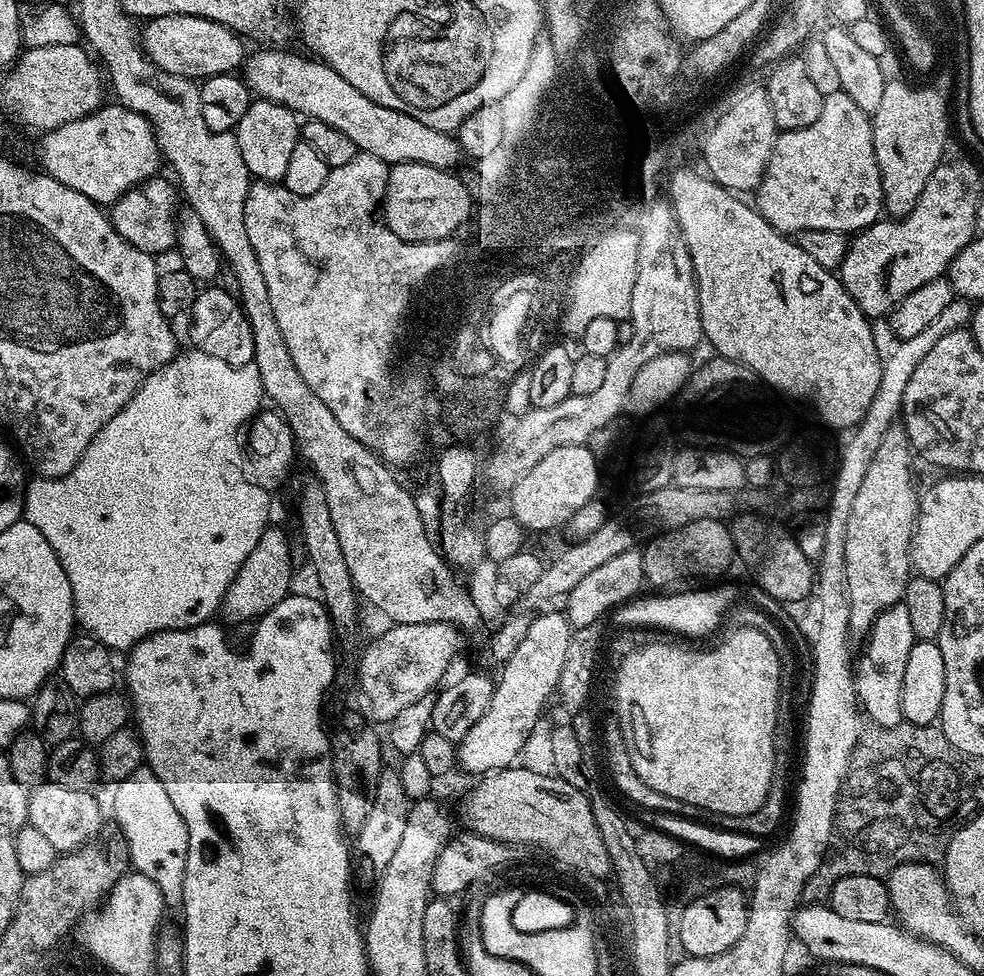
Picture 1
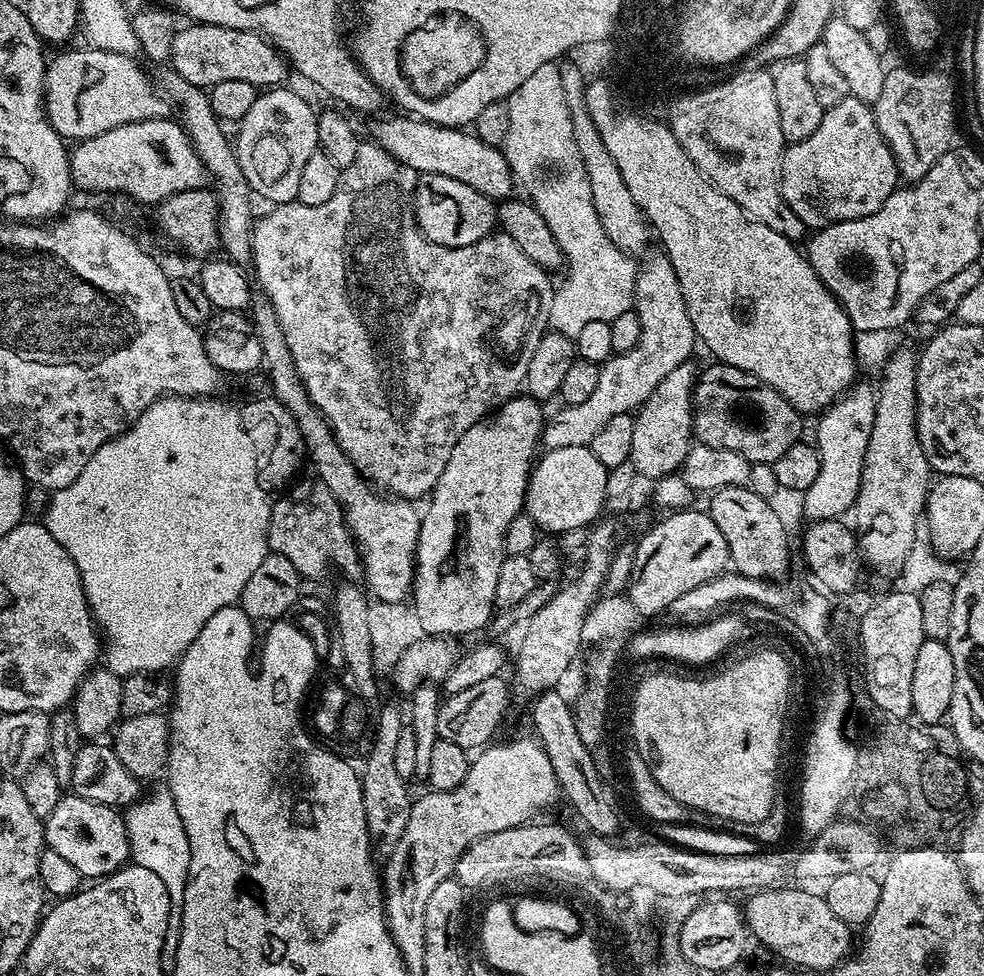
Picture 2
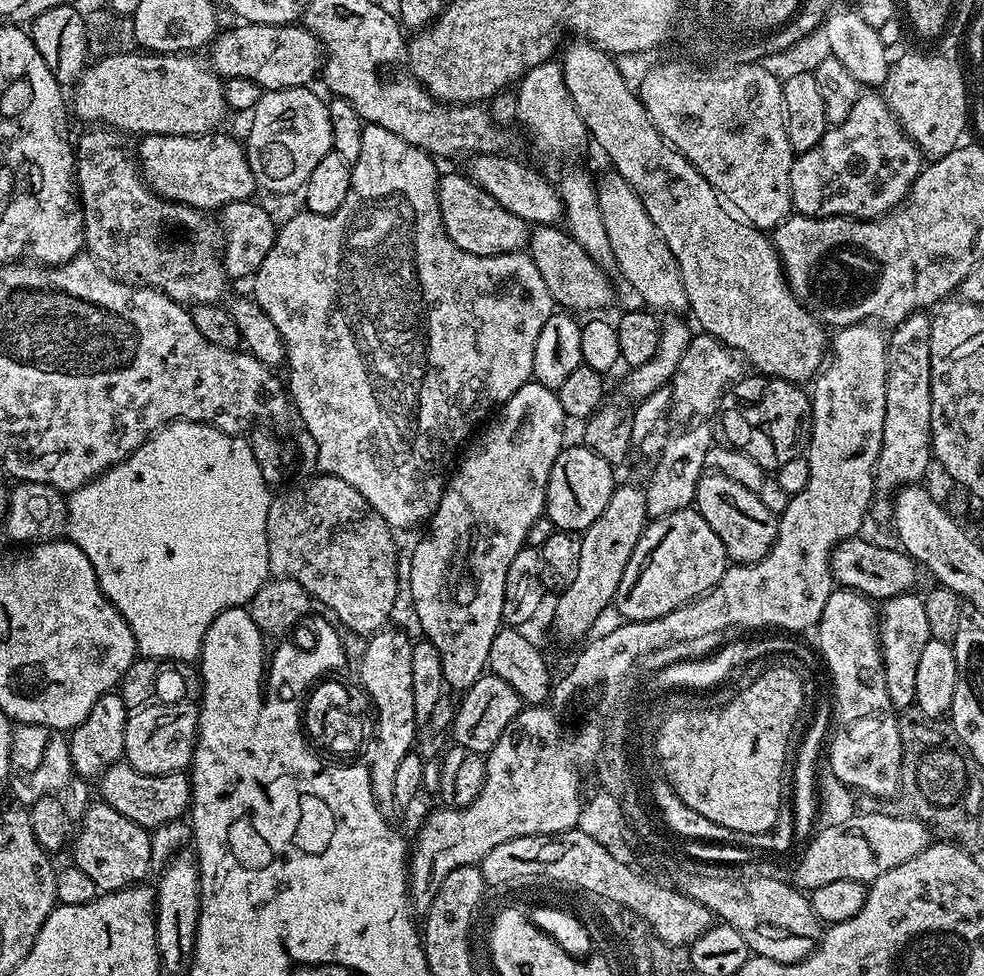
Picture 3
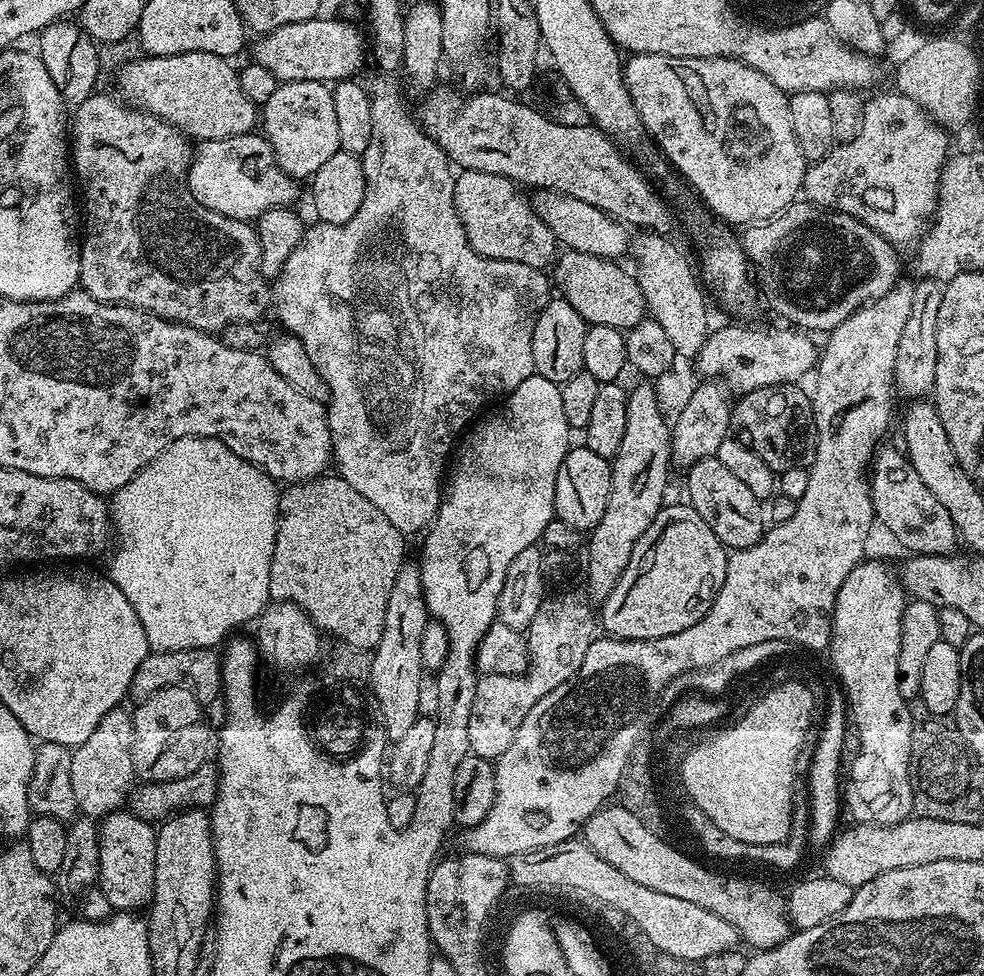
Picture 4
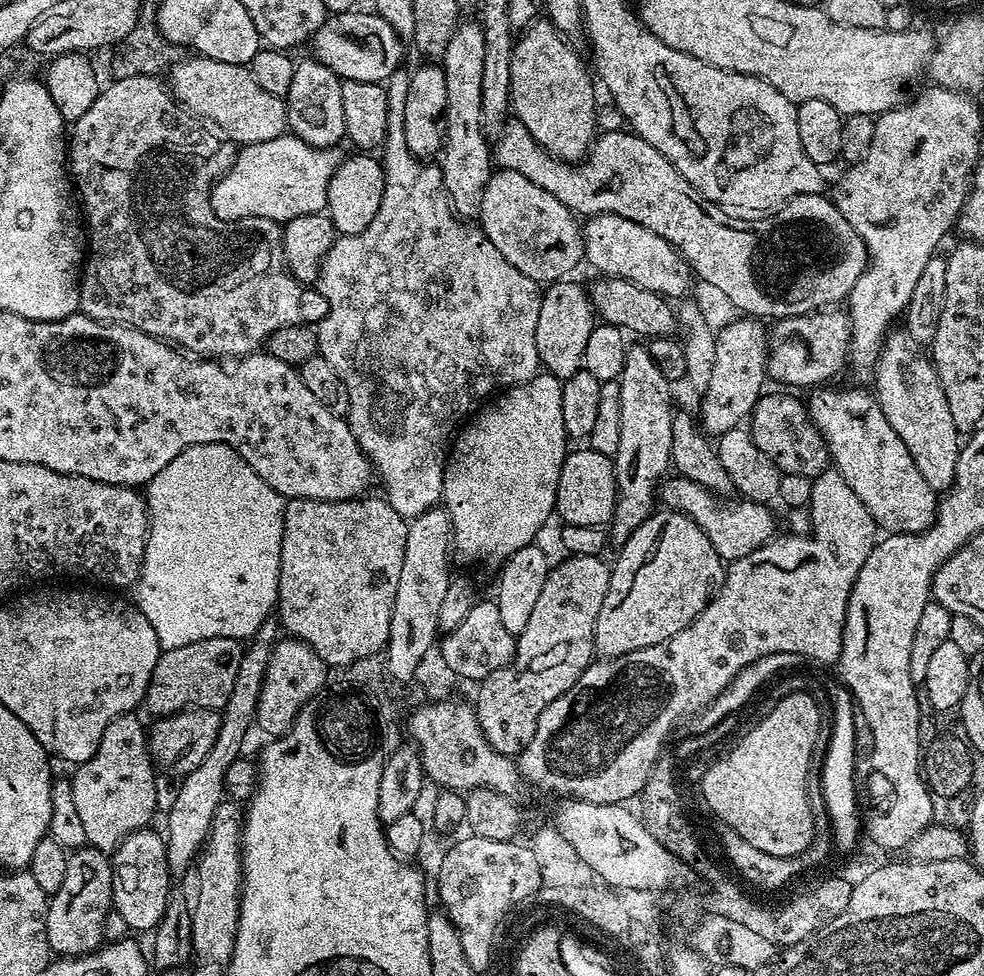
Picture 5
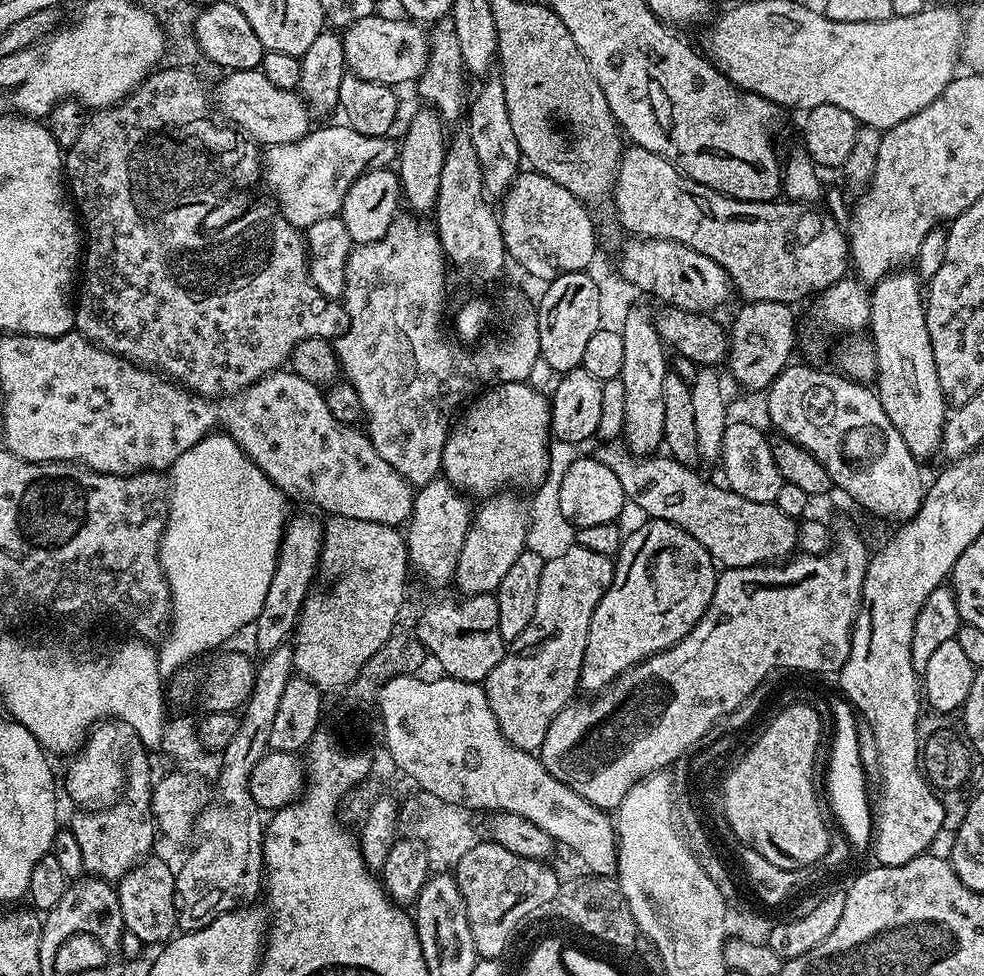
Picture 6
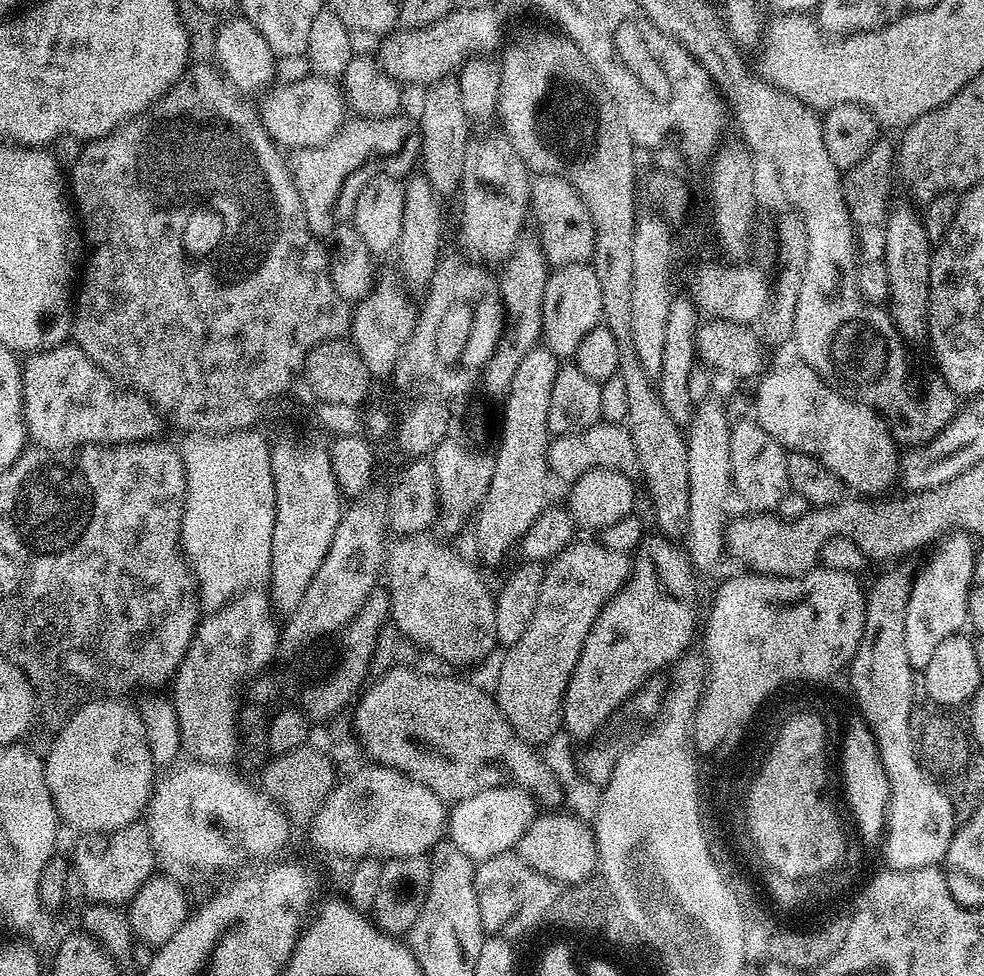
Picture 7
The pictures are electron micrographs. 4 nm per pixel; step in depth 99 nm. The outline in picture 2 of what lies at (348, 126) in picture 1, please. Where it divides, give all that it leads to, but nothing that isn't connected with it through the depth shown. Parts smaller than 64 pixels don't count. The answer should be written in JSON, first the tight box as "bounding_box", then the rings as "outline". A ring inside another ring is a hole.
{"bounding_box":[371,114,514,202],"outline":[[[410,114],[396,115],[400,116],[381,115],[376,118],[381,120],[373,122],[371,139],[380,144],[382,150],[398,158],[398,162],[413,168],[418,174],[442,174],[446,178],[454,178],[454,182],[463,182],[493,202],[507,200],[513,195],[514,177],[497,145],[482,142],[464,128],[443,128],[440,124],[432,124]]]}

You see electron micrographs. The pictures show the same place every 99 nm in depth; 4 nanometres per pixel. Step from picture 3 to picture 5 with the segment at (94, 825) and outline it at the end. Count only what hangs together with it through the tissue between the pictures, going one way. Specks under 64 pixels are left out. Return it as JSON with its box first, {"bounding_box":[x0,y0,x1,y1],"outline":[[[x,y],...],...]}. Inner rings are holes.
{"bounding_box":[110,827,174,934],"outline":[[[146,827],[132,832],[110,856],[112,861],[112,906],[114,911],[122,914],[126,926],[133,933],[145,932],[148,934],[155,930],[160,925],[160,919],[166,914],[166,906],[173,895],[174,878],[168,869],[164,838],[159,831],[157,833],[152,831],[151,827]]]}

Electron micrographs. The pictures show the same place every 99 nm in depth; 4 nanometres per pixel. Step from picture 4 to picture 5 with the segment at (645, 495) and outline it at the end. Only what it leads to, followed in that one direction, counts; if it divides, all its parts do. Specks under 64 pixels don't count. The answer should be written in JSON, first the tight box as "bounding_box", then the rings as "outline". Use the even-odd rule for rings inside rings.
{"bounding_box":[610,342,674,546],"outline":[[[640,342],[633,343],[626,354],[626,362],[622,366],[622,374],[620,375],[620,393],[622,394],[622,434],[618,441],[618,454],[614,458],[616,465],[616,509],[610,521],[610,540],[613,545],[622,546],[630,538],[630,534],[634,534],[634,530],[638,530],[638,526],[642,526],[642,522],[646,522],[646,518],[652,515],[658,504],[658,489],[661,487],[662,481],[665,479],[664,471],[670,468],[672,464],[672,418],[674,415],[674,407],[672,408],[672,390],[673,385],[663,376],[660,364],[653,358],[649,349]]]}

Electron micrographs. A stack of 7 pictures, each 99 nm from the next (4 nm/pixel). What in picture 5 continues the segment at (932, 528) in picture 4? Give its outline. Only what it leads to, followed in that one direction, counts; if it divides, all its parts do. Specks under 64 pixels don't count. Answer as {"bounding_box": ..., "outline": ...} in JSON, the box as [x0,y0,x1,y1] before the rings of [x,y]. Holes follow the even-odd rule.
{"bounding_box":[807,386,938,534],"outline":[[[832,386],[817,387],[811,393],[813,396],[807,397],[808,413],[826,442],[831,467],[842,474],[842,478],[846,478],[846,482],[849,483],[850,490],[854,490],[854,494],[862,498],[862,506],[870,510],[870,518],[874,518],[877,529],[888,534],[914,534],[935,524],[938,493],[927,484],[926,478],[922,478],[918,466],[914,466],[910,450],[906,450],[902,438],[894,434],[894,426],[886,422],[886,414],[882,414],[875,395],[871,391],[863,392],[860,388],[840,388],[835,392],[828,387]]]}

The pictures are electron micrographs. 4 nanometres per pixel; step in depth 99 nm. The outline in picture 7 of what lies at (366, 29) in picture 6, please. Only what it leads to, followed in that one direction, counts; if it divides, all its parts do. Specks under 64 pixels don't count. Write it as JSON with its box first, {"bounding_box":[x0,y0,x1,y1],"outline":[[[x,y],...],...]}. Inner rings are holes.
{"bounding_box":[378,6,505,86],"outline":[[[460,6],[446,18],[425,28],[393,30],[381,39],[384,41],[380,44],[378,59],[382,70],[386,70],[386,74],[390,74],[401,86],[407,84],[431,86],[437,84],[439,80],[447,80],[453,74],[459,73],[465,60],[477,54],[492,54],[492,51],[495,53],[501,47],[505,36],[504,24],[500,21],[499,14],[501,15],[492,6],[490,8]]]}

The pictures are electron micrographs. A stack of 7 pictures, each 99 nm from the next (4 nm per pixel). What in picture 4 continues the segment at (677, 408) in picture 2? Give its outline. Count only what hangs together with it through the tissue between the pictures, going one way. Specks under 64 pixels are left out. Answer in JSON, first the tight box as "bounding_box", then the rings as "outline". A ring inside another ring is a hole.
{"bounding_box":[694,326,818,394],"outline":[[[780,326],[784,328],[720,328],[717,330],[709,331],[706,342],[702,346],[702,350],[698,350],[698,354],[694,358],[695,371],[704,378],[722,378],[725,376],[728,379],[726,381],[729,389],[737,388],[737,393],[743,394],[750,390],[758,390],[762,386],[778,386],[779,384],[800,384],[803,381],[803,376],[813,371],[818,363],[818,344],[816,344],[811,335],[807,331],[801,330],[795,326]]]}

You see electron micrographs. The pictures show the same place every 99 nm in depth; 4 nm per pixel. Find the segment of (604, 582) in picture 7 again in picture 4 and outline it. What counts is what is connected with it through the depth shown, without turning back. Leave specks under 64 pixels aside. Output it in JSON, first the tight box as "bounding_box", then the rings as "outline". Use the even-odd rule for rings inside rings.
{"bounding_box":[470,592,598,762],"outline":[[[564,592],[561,596],[549,595],[542,606],[538,606],[538,614],[534,614],[534,622],[530,622],[526,633],[528,670],[523,676],[490,674],[477,679],[474,706],[470,706],[471,755],[493,762],[499,760],[506,746],[514,742],[514,734],[518,734],[522,718],[526,718],[526,714],[530,714],[530,710],[534,710],[550,690],[558,690],[558,686],[562,686],[562,682],[582,666],[582,658],[586,658],[586,650],[590,650],[598,632],[598,616],[594,608],[592,612],[593,605],[581,596],[572,592]]]}

